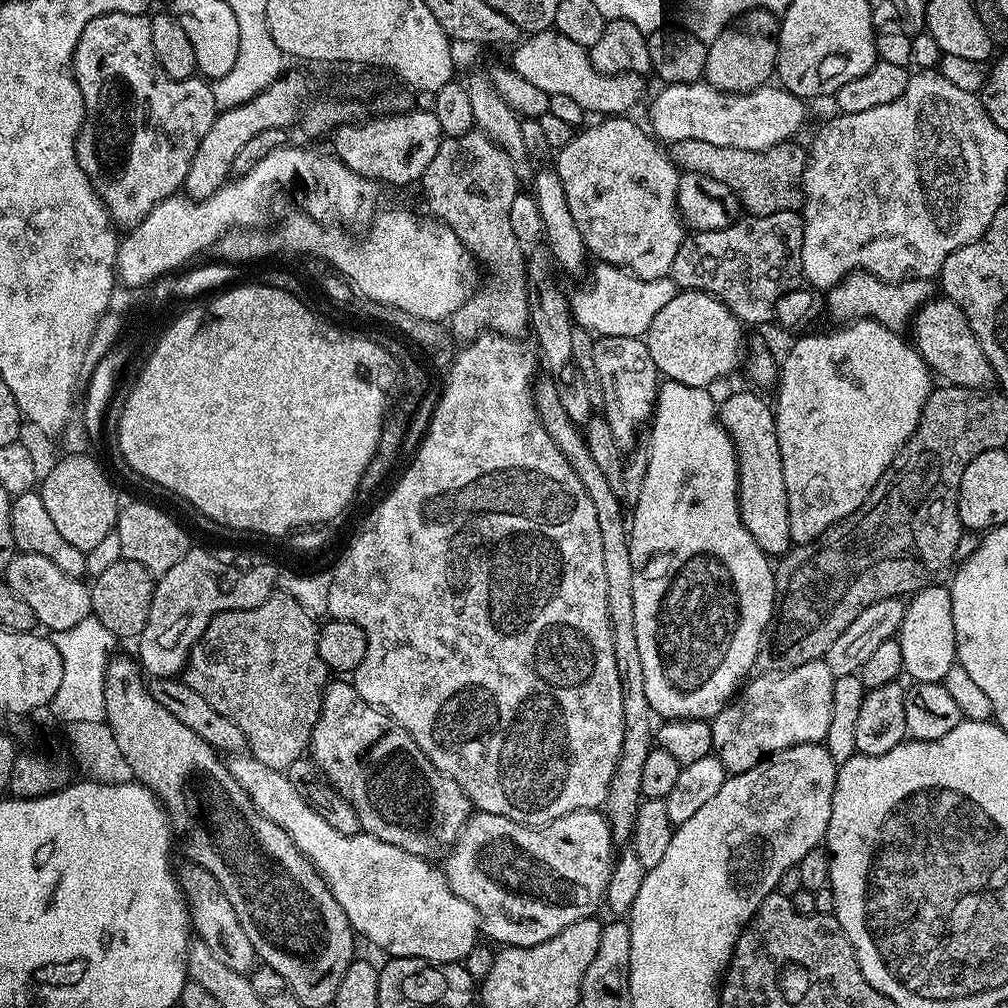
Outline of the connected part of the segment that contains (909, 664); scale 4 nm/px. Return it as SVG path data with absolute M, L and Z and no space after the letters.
M932 585L915 593L907 603L898 639L902 646L904 672L911 681L941 683L954 667L956 659L956 631L954 630L953 600L951 589L945 585Z

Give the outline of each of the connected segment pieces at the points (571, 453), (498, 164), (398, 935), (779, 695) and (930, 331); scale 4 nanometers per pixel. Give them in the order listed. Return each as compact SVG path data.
M551 378L535 385L536 408L546 432L554 440L555 446L565 456L566 462L578 474L578 482L590 494L590 502L594 502L594 514L598 514L598 534L602 534L602 566L606 570L606 606L610 610L610 626L614 638L614 658L618 662L618 678L622 682L622 714L624 715L624 737L622 738L622 754L618 758L618 766L614 770L614 778L610 782L610 790L606 794L606 802L602 811L608 818L612 831L612 843L624 846L632 839L632 830L636 825L636 815L641 802L642 766L646 762L646 754L654 747L654 713L646 698L644 679L642 678L642 658L638 658L638 630L634 630L634 562L630 558L630 524L626 519L621 497L606 482L606 474L602 474L590 450L584 441L583 433L577 424L570 422L566 409L558 398L556 383Z
M473 130L461 136L444 136L438 146L438 154L422 181L424 200L439 223L445 224L462 242L467 252L472 253L477 265L488 267L488 281L481 283L472 297L450 318L450 331L457 341L475 340L485 332L494 332L502 336L523 337L530 328L530 285L526 275L526 252L514 238L514 229L510 227L510 205L514 203L518 191L516 171L506 158L506 154L490 137L479 130Z
M236 754L227 761L230 774L242 786L242 790L252 799L257 812L270 822L274 822L298 846L298 850L320 873L326 882L330 894L338 898L338 906L346 910L346 918L352 923L353 933L365 936L370 943L389 957L418 958L431 964L458 964L470 954L470 950L478 947L482 929L480 915L470 902L458 898L454 890L450 890L448 879L443 871L436 868L422 856L411 856L398 846L390 846L390 842L382 842L378 838L361 834L347 836L338 834L322 814L314 814L314 810L304 800L299 787L284 772L270 770L270 766L262 766L250 754Z
M824 659L806 662L806 666L798 666L783 674L760 674L757 677L757 680L749 679L739 689L734 702L729 702L710 721L712 751L729 774L750 770L758 761L765 760L767 756L787 748L793 748L799 744L819 744L826 738L826 730L830 730L830 716L834 702L834 677Z
M947 298L927 300L916 312L914 317L915 324L916 329L912 332L913 337L911 336L911 339L914 341L914 346L920 352L921 358L930 365L933 373L939 379L940 376L944 379L941 381L958 388L975 388L977 390L988 390L996 384L996 375L990 366L990 358L986 358L986 354L982 350L982 346L970 326L970 322L966 318L966 314L962 314L962 310L954 301Z

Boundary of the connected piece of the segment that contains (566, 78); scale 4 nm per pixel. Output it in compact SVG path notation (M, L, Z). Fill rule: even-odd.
M539 29L532 36L528 35L511 52L511 68L524 80L530 82L536 88L544 91L548 95L563 94L568 98L574 99L574 102L582 106L586 112L598 113L598 116L625 115L630 112L640 100L645 88L647 79L633 72L622 75L606 76L601 72L594 70L593 63L590 62L586 48L579 46L570 38L557 32L556 29Z

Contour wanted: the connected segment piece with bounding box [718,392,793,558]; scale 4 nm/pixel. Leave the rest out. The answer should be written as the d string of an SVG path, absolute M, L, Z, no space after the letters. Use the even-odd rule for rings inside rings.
M736 392L718 408L720 425L730 434L740 467L740 513L746 530L769 558L780 558L793 547L786 478L782 478L782 454L776 433L773 405L752 392Z

